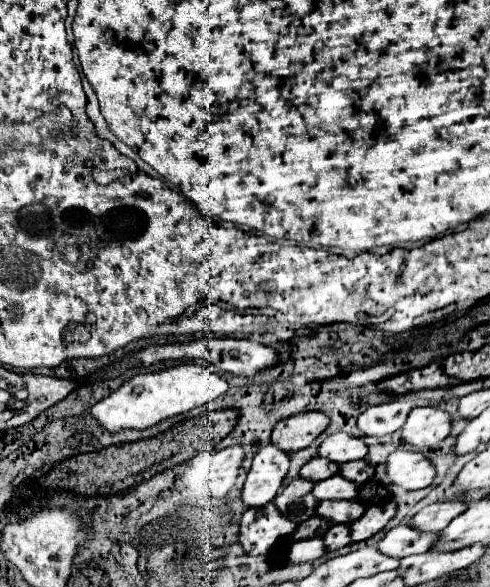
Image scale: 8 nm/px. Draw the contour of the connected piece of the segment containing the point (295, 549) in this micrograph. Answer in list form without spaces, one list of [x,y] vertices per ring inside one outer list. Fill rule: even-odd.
[[[310,537],[310,539],[296,541],[292,545],[290,561],[292,563],[306,563],[306,561],[320,559],[324,553],[326,553],[326,545],[324,545],[322,537]]]

